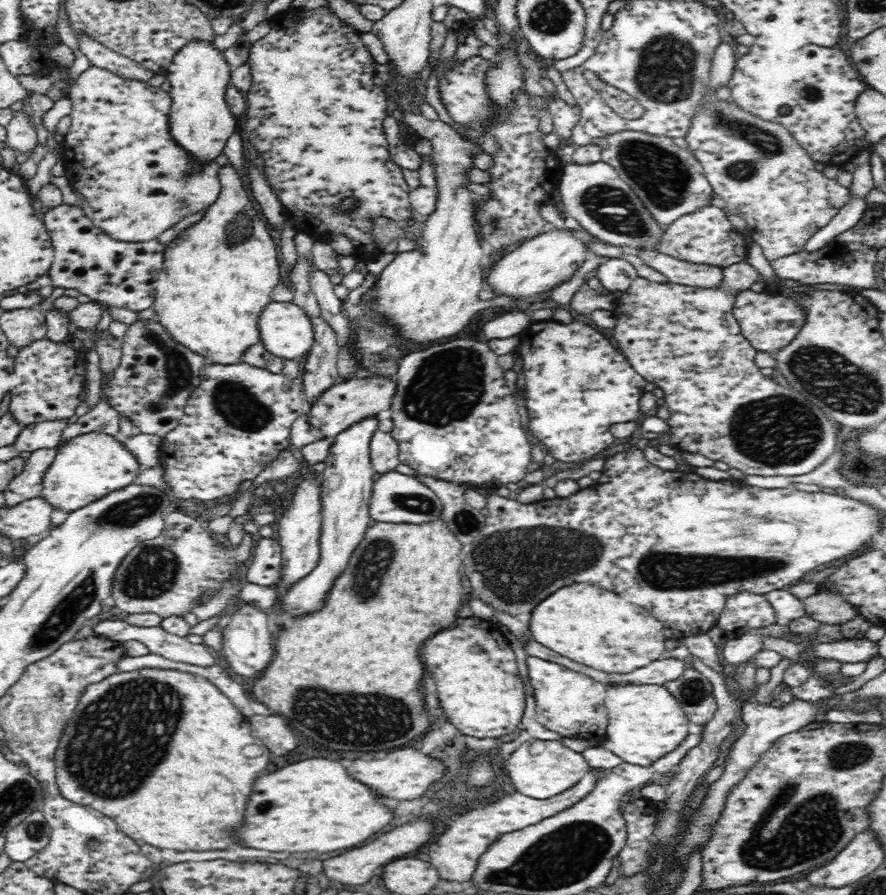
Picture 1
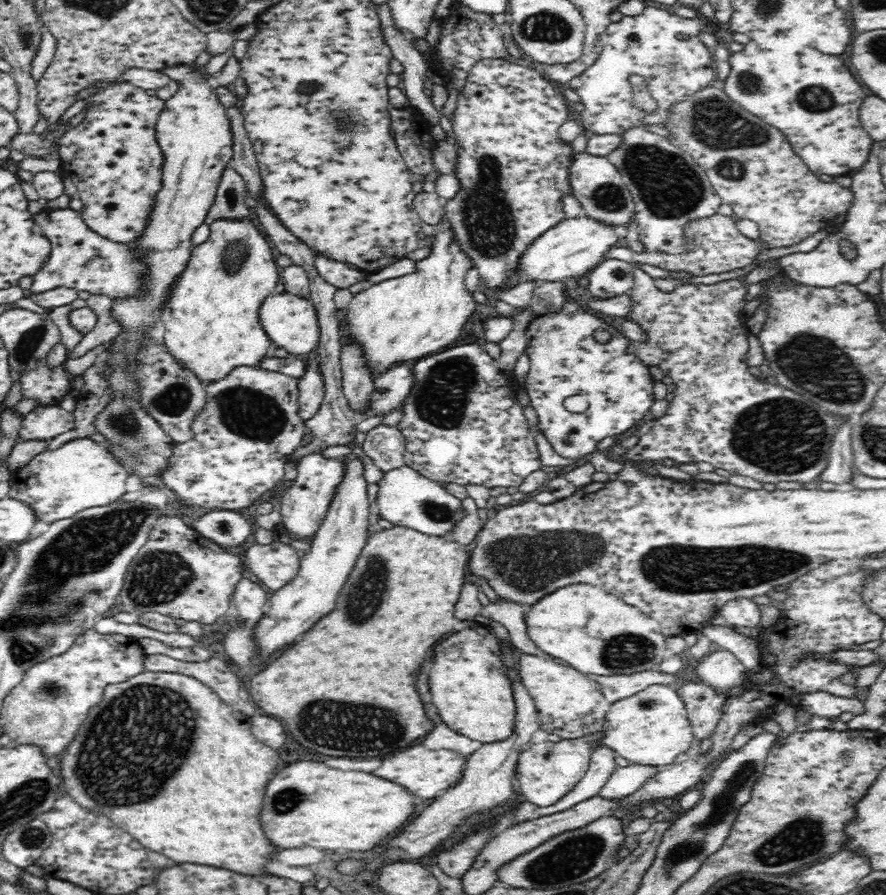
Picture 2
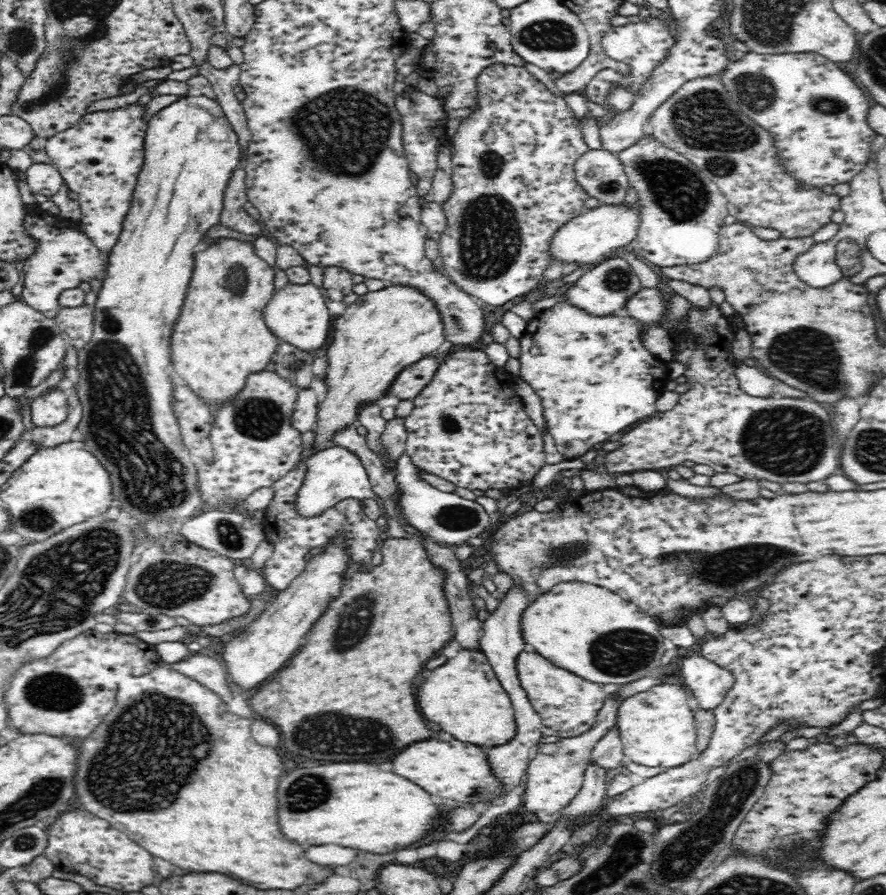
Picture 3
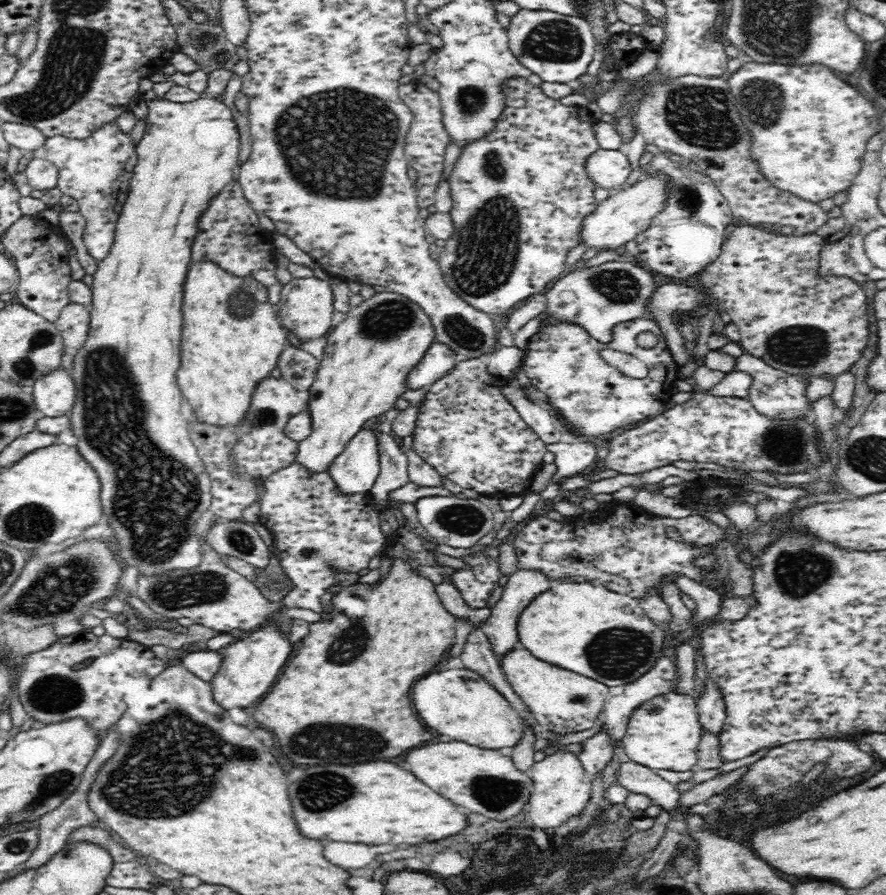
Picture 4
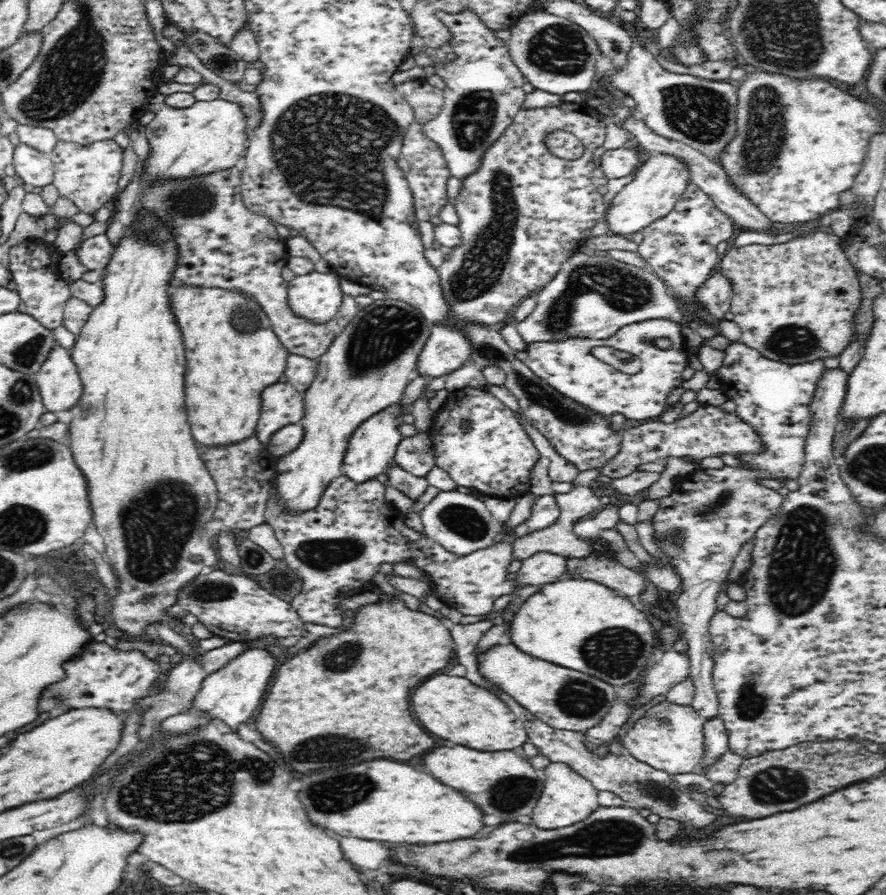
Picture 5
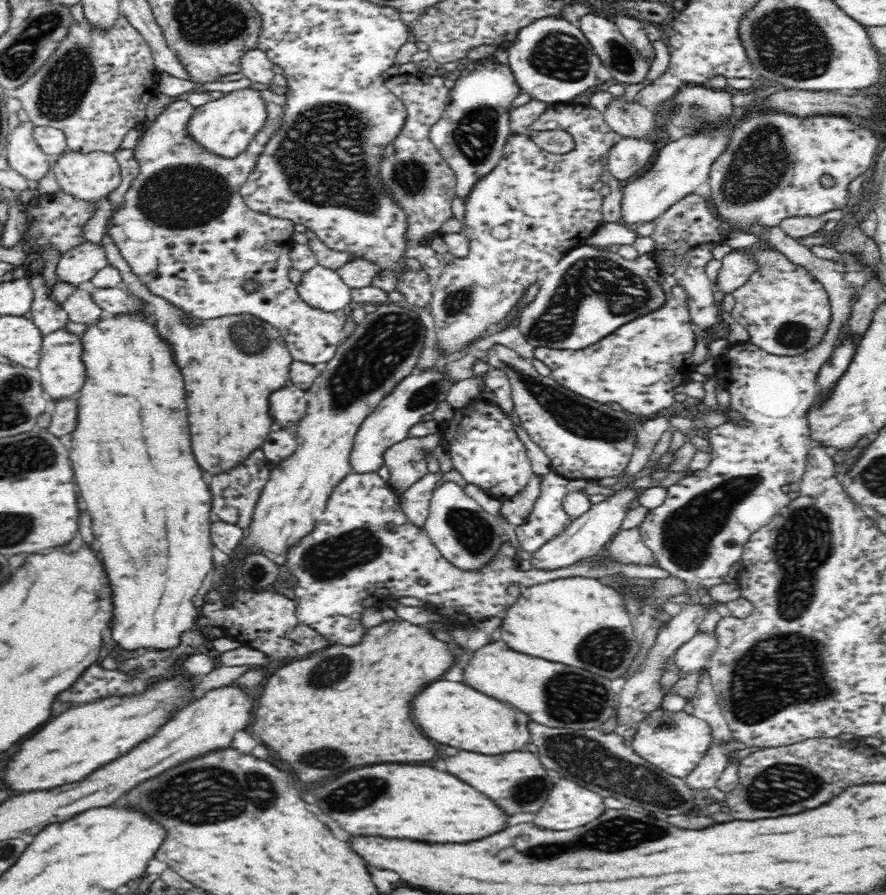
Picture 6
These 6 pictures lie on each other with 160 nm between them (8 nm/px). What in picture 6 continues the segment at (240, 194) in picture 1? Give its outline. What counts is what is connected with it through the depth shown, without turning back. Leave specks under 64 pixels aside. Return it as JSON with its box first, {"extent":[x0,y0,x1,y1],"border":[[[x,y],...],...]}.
{"extent":[102,205,293,474],"border":[[[116,205],[110,210],[108,222],[106,222],[106,233],[102,238],[102,245],[108,256],[108,263],[118,271],[122,278],[122,287],[128,292],[136,295],[147,305],[147,312],[153,316],[158,334],[171,344],[176,364],[181,370],[186,388],[187,416],[190,420],[191,447],[205,474],[218,474],[222,470],[230,470],[240,460],[244,460],[252,450],[261,448],[268,433],[274,428],[272,417],[268,415],[268,398],[270,393],[285,386],[289,378],[290,363],[293,358],[288,350],[288,344],[280,336],[280,333],[269,323],[254,317],[248,313],[234,314],[214,318],[211,320],[196,319],[188,315],[186,311],[178,309],[177,306],[168,302],[161,296],[156,296],[143,285],[141,279],[134,275],[132,267],[122,257],[120,249],[114,245],[112,237],[107,233],[107,226],[113,214],[121,207]]]}

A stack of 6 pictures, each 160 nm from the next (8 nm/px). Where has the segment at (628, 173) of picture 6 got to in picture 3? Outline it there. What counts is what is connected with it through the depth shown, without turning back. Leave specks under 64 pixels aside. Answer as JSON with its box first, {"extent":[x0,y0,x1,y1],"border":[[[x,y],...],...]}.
{"extent":[574,148,629,205],"border":[[[589,148],[588,152],[582,154],[574,164],[574,176],[588,196],[596,198],[601,205],[622,205],[629,189],[628,177],[624,172],[622,161],[618,159],[616,153],[604,149],[592,150]]]}

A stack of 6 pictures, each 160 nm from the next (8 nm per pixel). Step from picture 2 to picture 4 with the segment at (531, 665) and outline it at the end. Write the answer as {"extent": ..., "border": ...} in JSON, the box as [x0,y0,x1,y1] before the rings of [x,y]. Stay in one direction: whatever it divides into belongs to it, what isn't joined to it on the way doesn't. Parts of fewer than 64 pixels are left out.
{"extent":[501,648,608,736],"border":[[[526,648],[514,649],[505,654],[501,668],[538,725],[558,736],[591,729],[598,715],[603,712],[608,696],[605,684],[536,658]]]}

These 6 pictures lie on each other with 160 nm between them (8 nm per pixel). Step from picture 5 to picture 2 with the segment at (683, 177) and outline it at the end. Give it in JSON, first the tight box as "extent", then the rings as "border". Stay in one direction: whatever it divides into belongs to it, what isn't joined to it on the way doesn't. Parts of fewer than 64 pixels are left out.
{"extent":[517,217,618,285],"border":[[[588,217],[564,218],[554,228],[546,230],[544,234],[540,234],[540,237],[530,242],[530,246],[526,248],[517,265],[520,276],[518,281],[539,285],[586,276],[605,260],[608,251],[616,247],[618,230],[612,225]]]}

